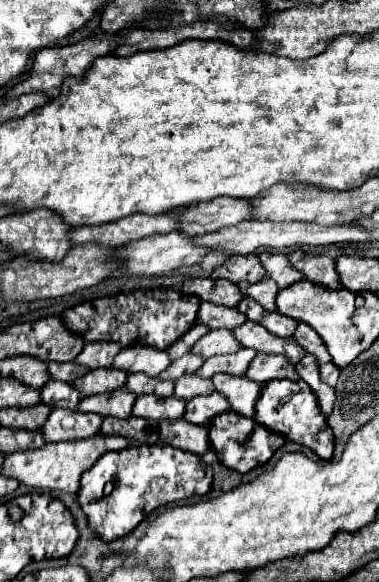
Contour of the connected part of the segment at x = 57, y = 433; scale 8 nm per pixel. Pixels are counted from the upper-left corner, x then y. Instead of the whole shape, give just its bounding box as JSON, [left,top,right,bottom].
[41,409,101,443]

